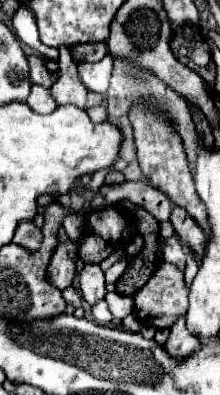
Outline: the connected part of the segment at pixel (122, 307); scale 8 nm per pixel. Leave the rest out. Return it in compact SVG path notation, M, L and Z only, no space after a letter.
M109 292L105 300L107 300L109 310L113 312L115 320L123 320L125 316L133 314L133 298L131 296L121 296L117 292Z

